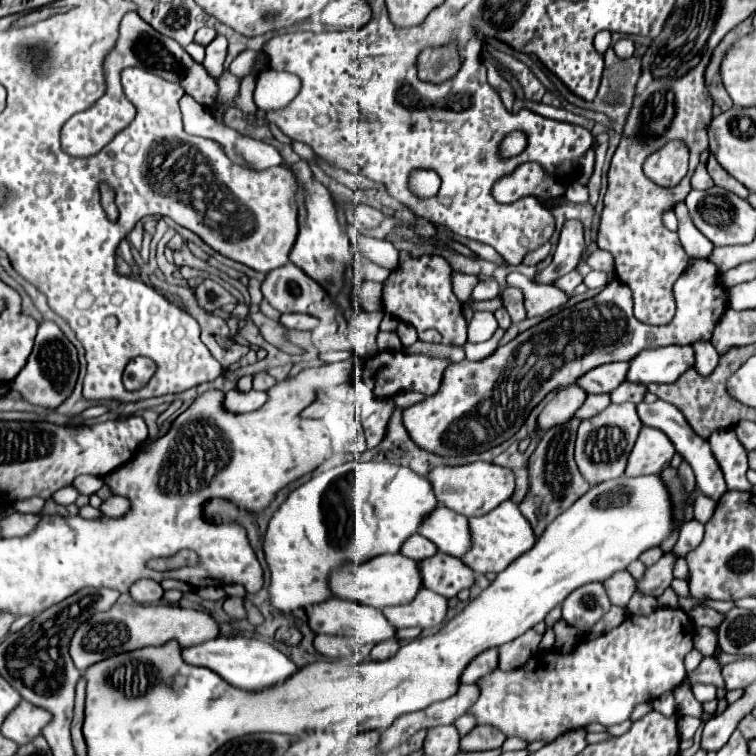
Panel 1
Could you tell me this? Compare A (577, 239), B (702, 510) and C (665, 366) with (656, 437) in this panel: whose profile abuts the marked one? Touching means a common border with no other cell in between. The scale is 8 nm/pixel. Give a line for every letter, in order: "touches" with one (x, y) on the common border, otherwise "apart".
A: apart
B: apart
C: apart

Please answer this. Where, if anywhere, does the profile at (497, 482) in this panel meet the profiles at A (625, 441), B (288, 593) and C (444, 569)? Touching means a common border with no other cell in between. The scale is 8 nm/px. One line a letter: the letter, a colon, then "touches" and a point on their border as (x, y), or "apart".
A: apart
B: touches (432, 488)
C: apart

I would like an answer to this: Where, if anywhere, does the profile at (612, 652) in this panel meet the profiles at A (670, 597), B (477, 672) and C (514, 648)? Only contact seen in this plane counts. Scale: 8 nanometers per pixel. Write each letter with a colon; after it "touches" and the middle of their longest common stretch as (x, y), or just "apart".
A: touches (668, 607)
B: touches (487, 674)
C: touches (519, 666)

